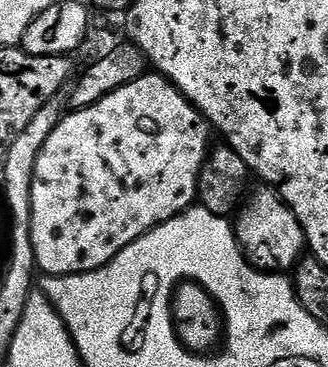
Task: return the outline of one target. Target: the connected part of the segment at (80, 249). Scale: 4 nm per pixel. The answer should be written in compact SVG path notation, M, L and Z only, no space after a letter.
M160 74L141 76L135 82L107 94L107 98L103 98L91 106L62 115L59 126L55 126L55 130L51 130L51 138L47 138L47 142L43 142L43 150L39 150L39 162L35 162L35 174L31 186L29 229L31 230L33 258L36 267L47 276L74 276L80 272L99 270L104 264L114 260L123 249L131 246L131 242L135 242L143 234L147 234L151 229L158 228L163 222L180 216L182 212L194 207L197 200L197 183L201 167L209 159L211 151L209 132L211 133L209 121L194 108L193 103L170 80Z

